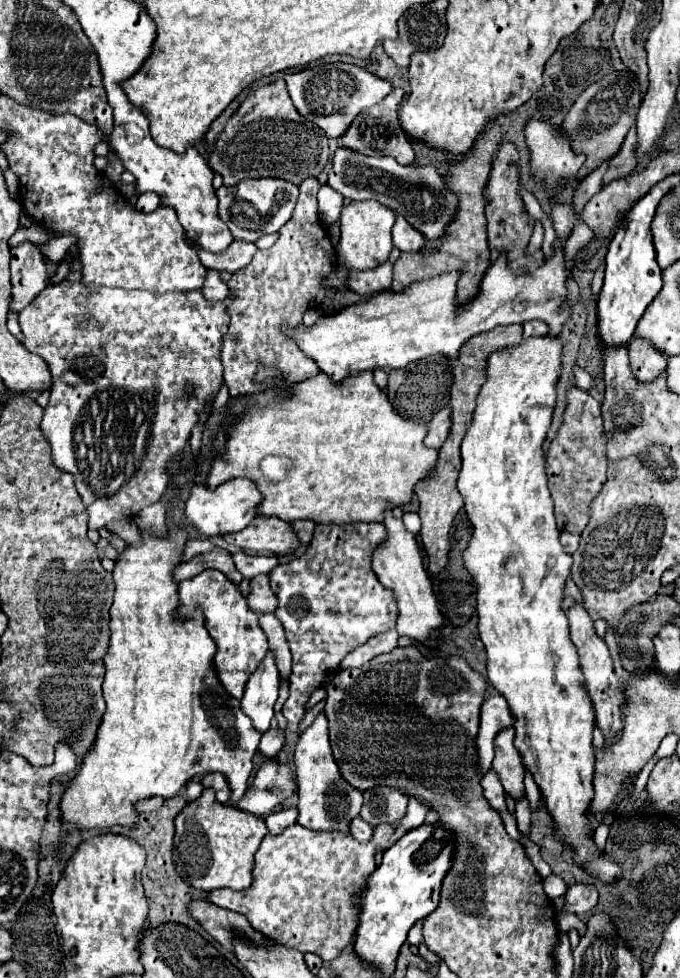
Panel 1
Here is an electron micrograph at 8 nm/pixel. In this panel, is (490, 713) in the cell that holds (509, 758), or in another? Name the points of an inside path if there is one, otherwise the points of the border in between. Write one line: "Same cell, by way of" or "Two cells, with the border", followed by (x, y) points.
Two cells, with the border (491, 768), (494, 759), (494, 738), (498, 734), (500, 734), (500, 732), (503, 729), (513, 727)

